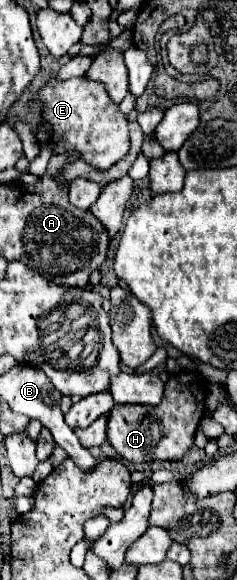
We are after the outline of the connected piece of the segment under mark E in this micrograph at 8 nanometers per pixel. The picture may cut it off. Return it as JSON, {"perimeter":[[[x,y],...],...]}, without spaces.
{"perimeter":[[[86,76],[66,80],[66,82],[52,80],[46,88],[38,92],[38,106],[42,108],[40,126],[44,128],[44,136],[40,136],[40,142],[44,144],[48,142],[52,152],[80,152],[84,162],[100,170],[110,168],[112,164],[116,164],[116,160],[122,160],[128,154],[128,120],[124,114],[120,114],[118,106],[108,98],[100,82],[92,82]]]}

